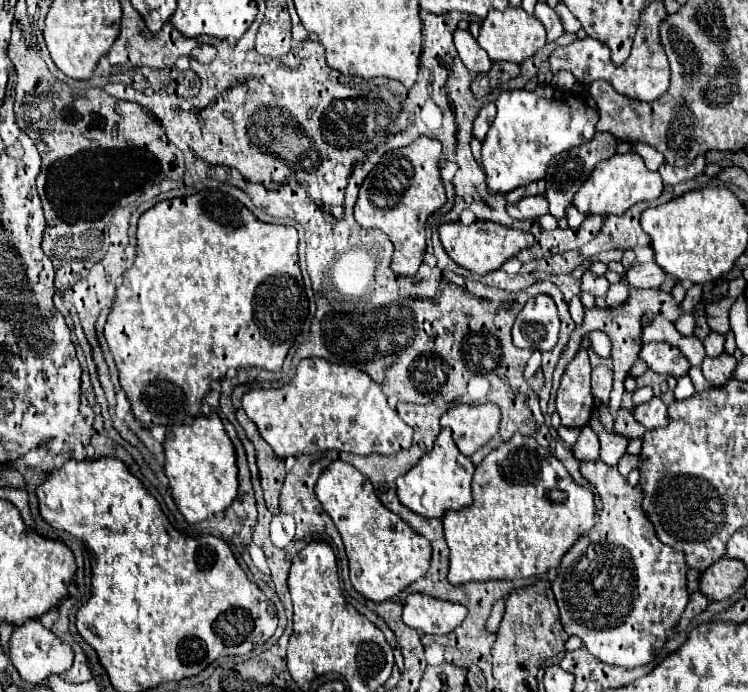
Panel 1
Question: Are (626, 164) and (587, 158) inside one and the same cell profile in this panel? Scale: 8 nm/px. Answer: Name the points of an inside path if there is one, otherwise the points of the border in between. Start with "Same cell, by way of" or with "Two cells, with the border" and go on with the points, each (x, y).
Two cells, with the border (573, 205), (575, 195), (579, 192), (582, 184), (585, 184), (594, 168), (599, 163), (609, 160), (615, 155)

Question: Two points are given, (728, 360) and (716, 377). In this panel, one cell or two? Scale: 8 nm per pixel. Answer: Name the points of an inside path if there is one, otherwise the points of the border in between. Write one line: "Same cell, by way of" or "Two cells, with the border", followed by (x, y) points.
Same cell, by way of (722, 368)

